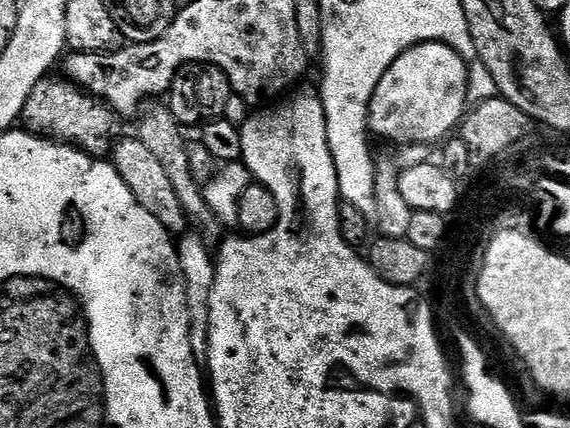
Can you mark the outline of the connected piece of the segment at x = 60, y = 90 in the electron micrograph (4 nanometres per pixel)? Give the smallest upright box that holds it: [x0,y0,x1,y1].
[20,78,122,157]

